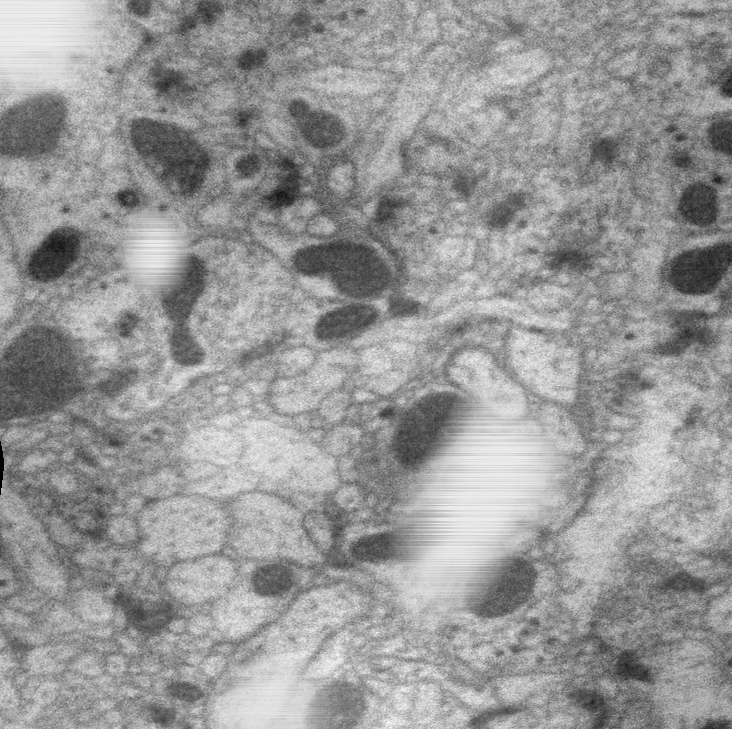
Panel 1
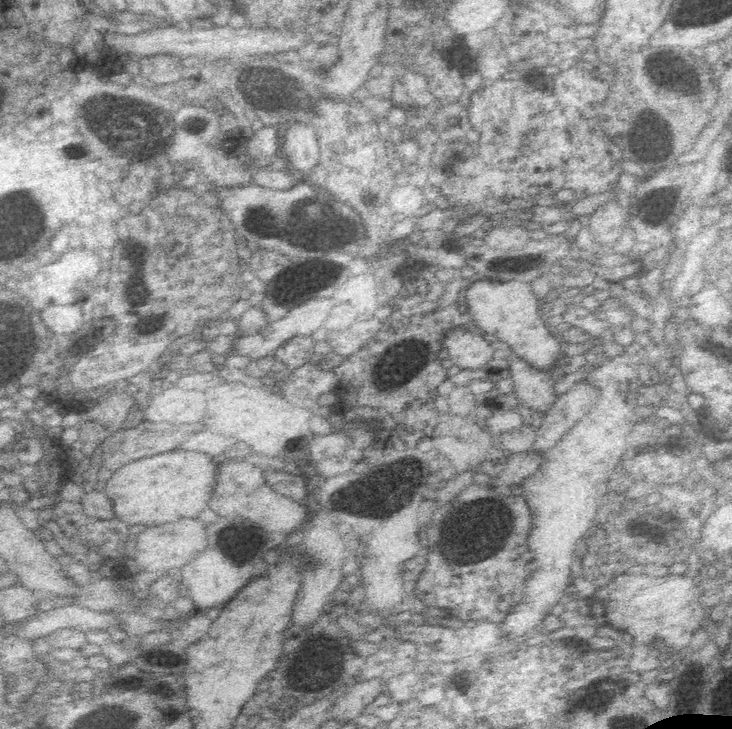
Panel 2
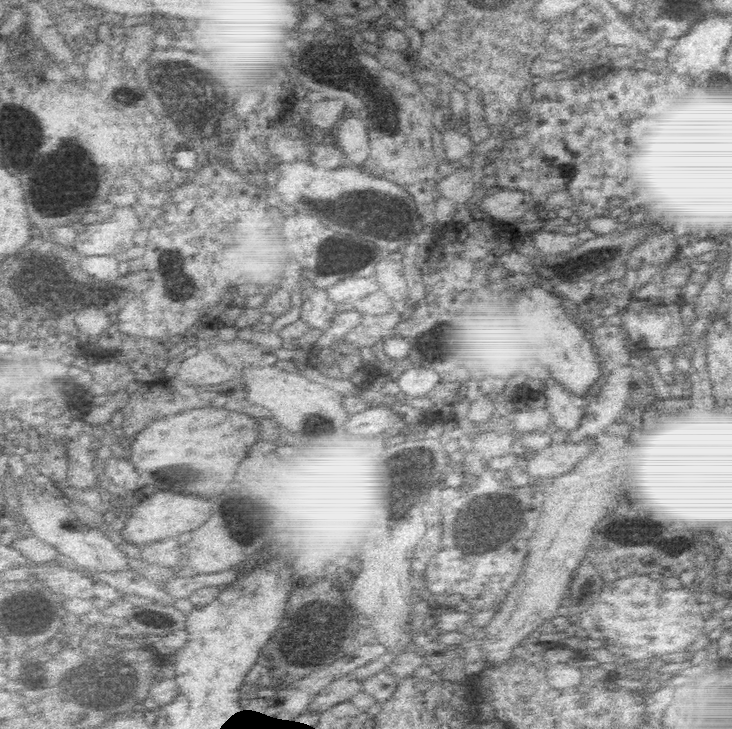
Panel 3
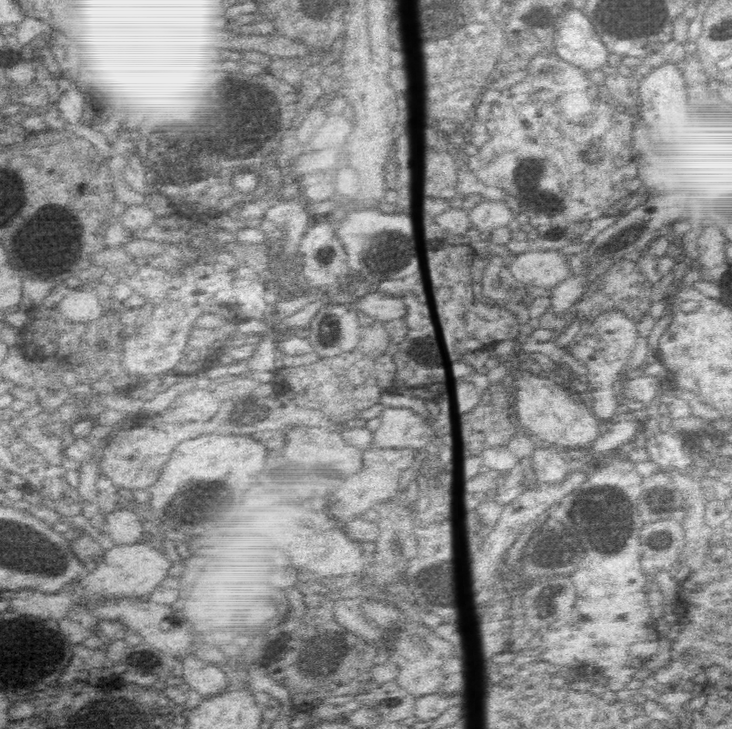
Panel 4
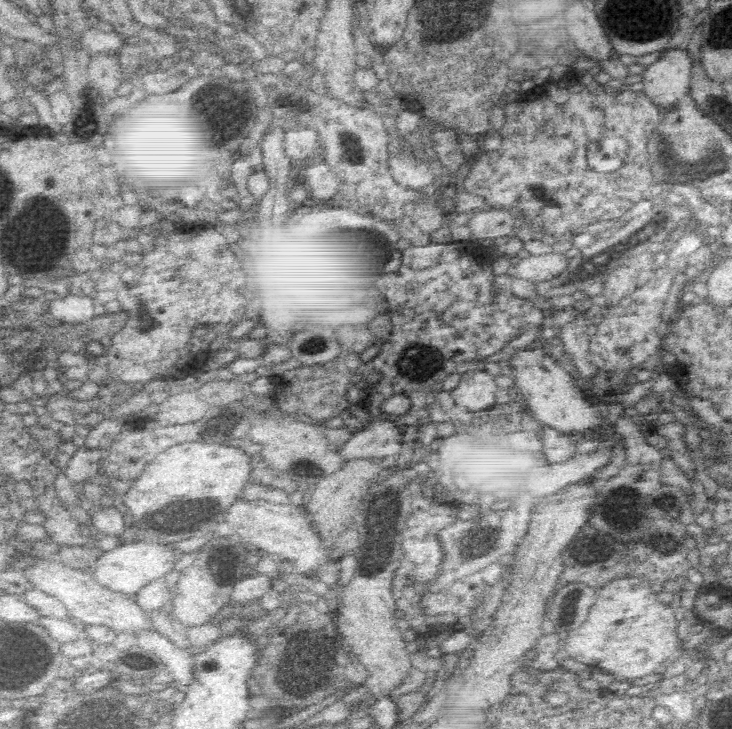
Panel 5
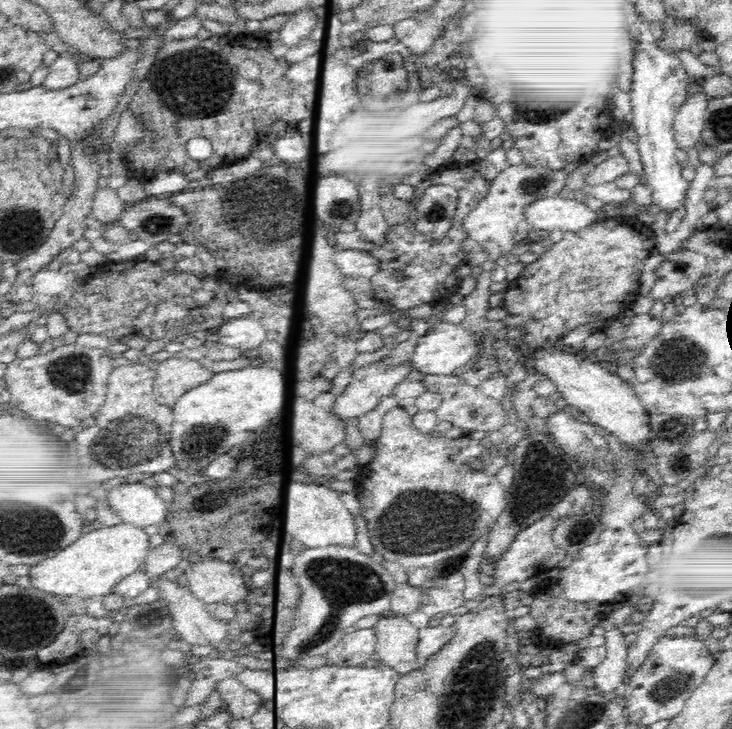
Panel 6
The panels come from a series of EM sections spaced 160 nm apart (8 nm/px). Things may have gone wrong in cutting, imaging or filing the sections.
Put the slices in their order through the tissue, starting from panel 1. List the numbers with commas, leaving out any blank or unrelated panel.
1, 2, 3, 5, 4, 6

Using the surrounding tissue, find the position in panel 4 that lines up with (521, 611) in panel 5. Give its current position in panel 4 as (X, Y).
(492, 613)

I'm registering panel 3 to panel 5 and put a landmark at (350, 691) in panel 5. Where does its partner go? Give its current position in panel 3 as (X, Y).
(359, 657)

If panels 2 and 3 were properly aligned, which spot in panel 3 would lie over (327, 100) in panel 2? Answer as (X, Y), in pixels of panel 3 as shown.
(383, 84)

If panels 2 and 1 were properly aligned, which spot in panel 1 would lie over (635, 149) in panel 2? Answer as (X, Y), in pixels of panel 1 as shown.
(683, 213)

